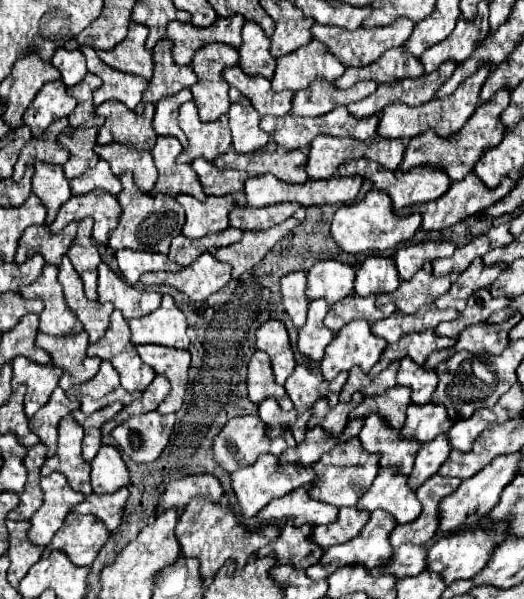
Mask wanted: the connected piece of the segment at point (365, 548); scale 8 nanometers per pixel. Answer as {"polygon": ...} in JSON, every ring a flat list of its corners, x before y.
{"polygon":[[383,509,373,511,369,523,361,529,357,539,351,539,349,543,343,543,343,545,337,545,337,547,329,547,329,551,323,555,323,559,319,563,307,567,307,575,311,579,325,579,337,567,345,567,345,565,353,565,353,563,365,563,369,569,385,565,391,559,391,555,393,555,393,547,389,543,389,535,395,529,395,525,397,525,397,521,387,511,383,511]]}

